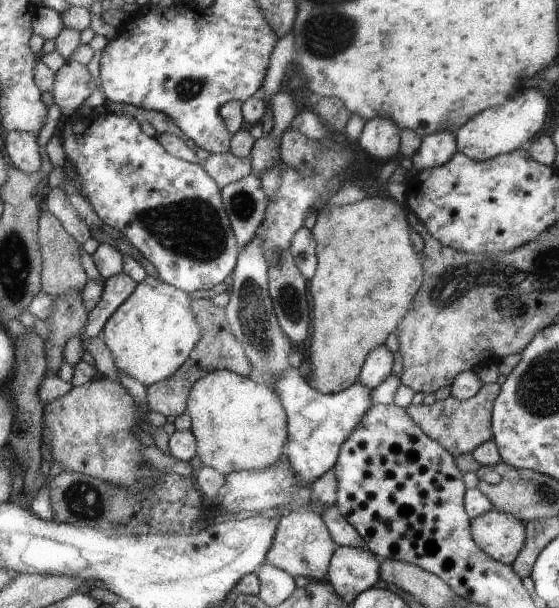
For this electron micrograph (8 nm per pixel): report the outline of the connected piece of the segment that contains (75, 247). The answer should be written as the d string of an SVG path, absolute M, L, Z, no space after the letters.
M48 210L41 215L39 236L43 252L43 291L55 297L74 290L83 294L90 279L82 267L81 244L66 230L63 222Z

